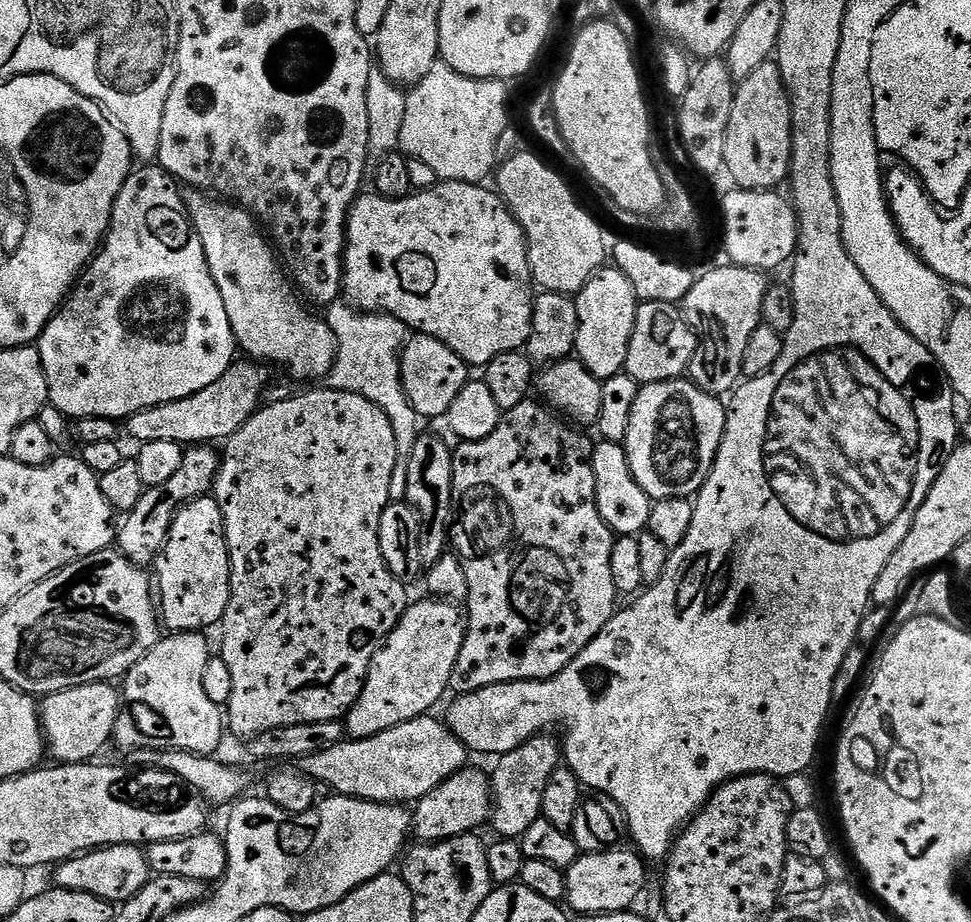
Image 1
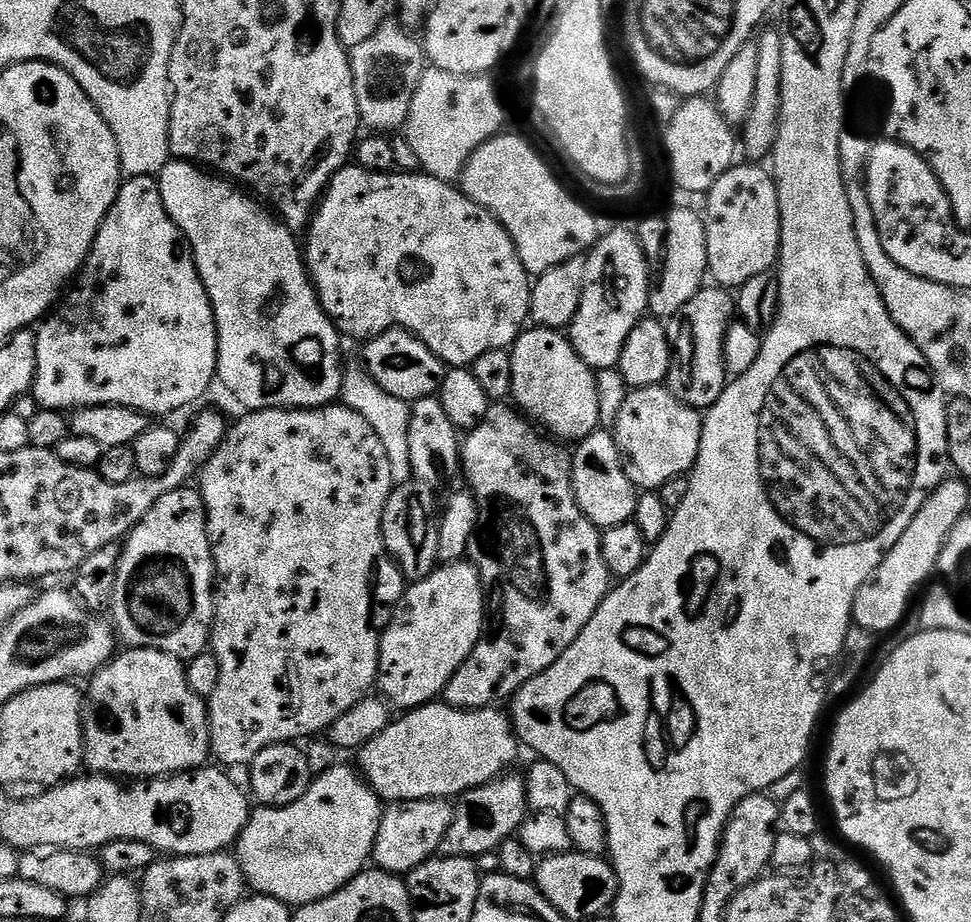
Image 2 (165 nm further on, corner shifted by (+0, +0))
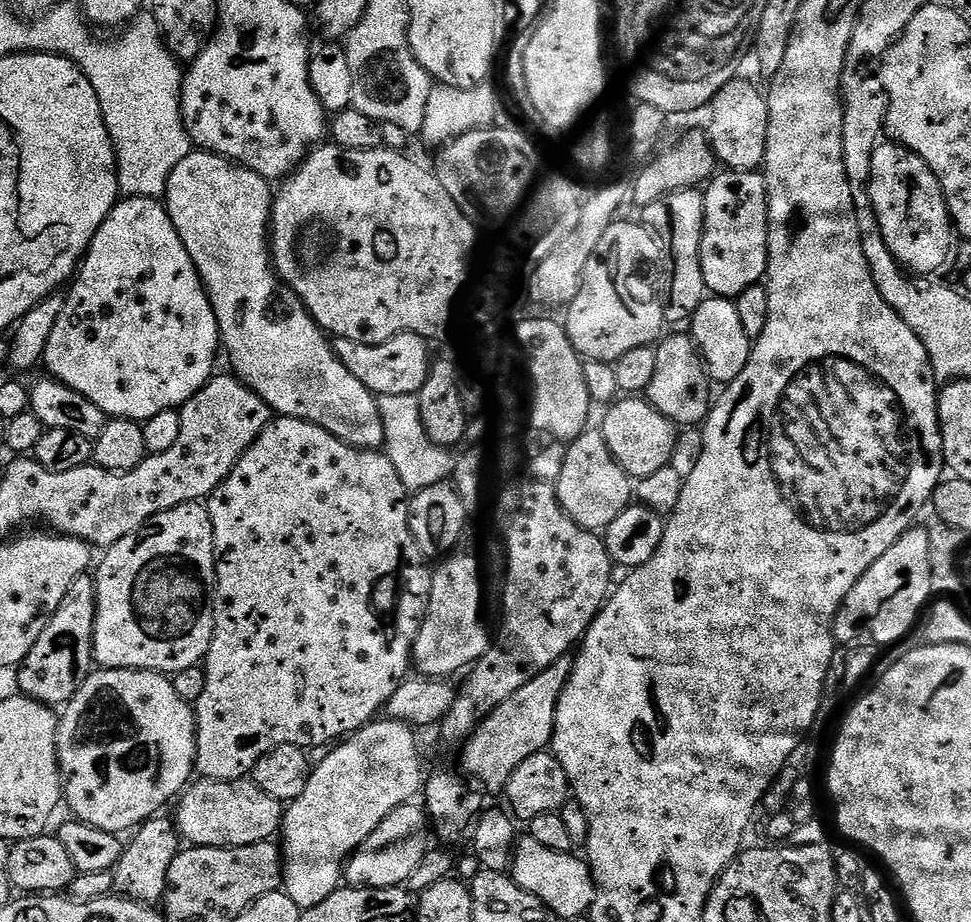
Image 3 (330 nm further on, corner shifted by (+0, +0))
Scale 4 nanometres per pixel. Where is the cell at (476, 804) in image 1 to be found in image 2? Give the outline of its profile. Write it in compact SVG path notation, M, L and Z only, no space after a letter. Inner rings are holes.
M451 799L389 803L380 817L378 838L372 851L375 867L382 872L407 874L433 859L440 851L442 838L446 838L446 830L450 830L453 807Z

